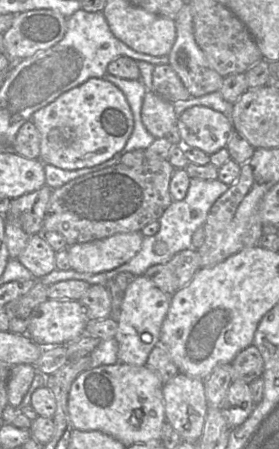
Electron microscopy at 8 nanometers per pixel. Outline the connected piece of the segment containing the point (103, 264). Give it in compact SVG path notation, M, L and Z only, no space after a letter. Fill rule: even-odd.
M140 232L117 233L110 237L68 246L72 270L80 273L102 273L116 269L130 261L141 249L144 236Z

